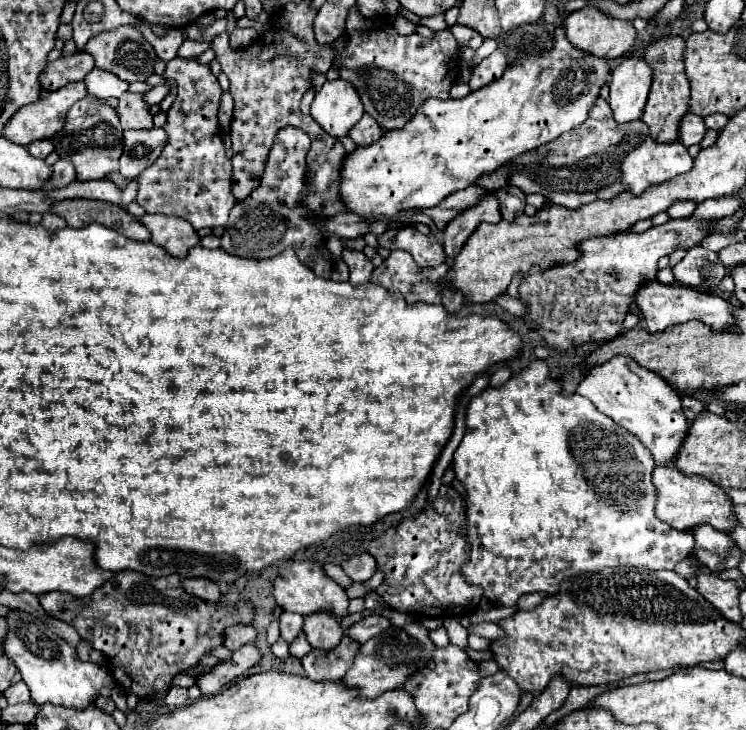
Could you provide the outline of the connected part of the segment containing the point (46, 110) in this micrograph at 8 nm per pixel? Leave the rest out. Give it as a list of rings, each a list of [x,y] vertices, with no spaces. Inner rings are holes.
[[[70,82],[60,90],[54,90],[48,96],[40,98],[38,102],[22,106],[22,110],[14,112],[14,118],[6,122],[2,136],[20,146],[28,146],[38,138],[52,138],[62,128],[68,108],[86,94],[88,90],[84,82]]]

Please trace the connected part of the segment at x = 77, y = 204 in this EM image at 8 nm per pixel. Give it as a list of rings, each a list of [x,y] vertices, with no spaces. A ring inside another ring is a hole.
[[[62,200],[50,208],[50,212],[62,216],[68,226],[82,228],[92,222],[98,222],[106,228],[112,228],[120,232],[126,238],[132,240],[148,240],[150,232],[138,222],[138,218],[132,218],[122,206],[114,206],[110,202],[100,200]]]

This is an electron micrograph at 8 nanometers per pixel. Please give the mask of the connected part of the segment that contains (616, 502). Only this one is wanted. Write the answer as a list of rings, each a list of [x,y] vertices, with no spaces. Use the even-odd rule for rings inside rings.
[[[542,360],[532,362],[524,372],[510,378],[506,384],[498,388],[486,388],[482,394],[474,396],[470,400],[470,406],[466,410],[466,434],[454,452],[454,472],[456,478],[462,482],[462,486],[468,492],[468,546],[470,554],[466,564],[462,564],[462,574],[468,584],[480,586],[482,598],[486,598],[494,606],[516,606],[518,598],[532,592],[546,592],[556,594],[558,586],[580,572],[598,572],[602,568],[618,568],[618,566],[644,566],[652,570],[674,570],[674,566],[694,554],[694,536],[690,532],[674,530],[668,522],[662,522],[654,514],[654,484],[652,484],[652,472],[654,472],[654,458],[650,450],[634,438],[628,430],[618,426],[612,418],[598,412],[594,404],[590,404],[584,396],[560,396],[560,384],[556,380],[550,380],[548,366]]]

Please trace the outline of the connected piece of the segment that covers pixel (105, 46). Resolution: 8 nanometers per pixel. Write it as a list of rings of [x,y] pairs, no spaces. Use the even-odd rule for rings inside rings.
[[[120,26],[116,30],[96,34],[94,38],[90,38],[84,50],[94,56],[98,68],[112,72],[126,82],[146,82],[154,74],[156,52],[150,46],[150,42],[146,42],[146,38],[140,34],[140,30],[134,26]]]

